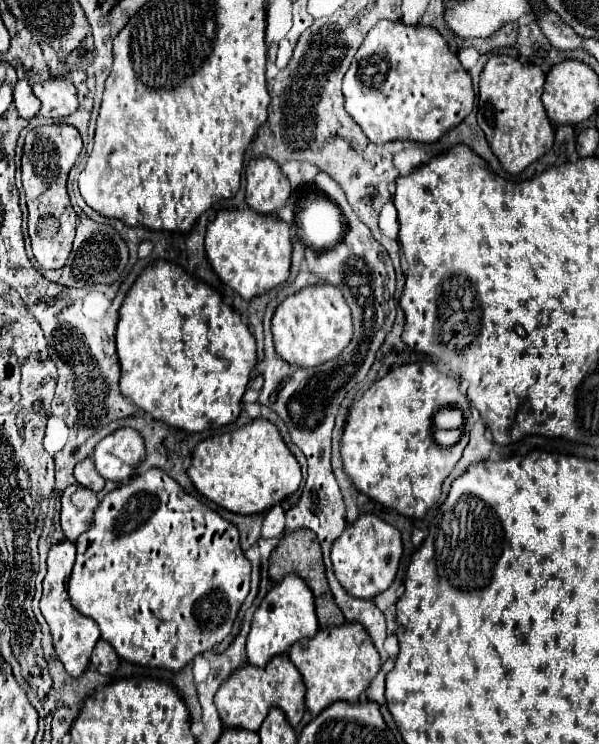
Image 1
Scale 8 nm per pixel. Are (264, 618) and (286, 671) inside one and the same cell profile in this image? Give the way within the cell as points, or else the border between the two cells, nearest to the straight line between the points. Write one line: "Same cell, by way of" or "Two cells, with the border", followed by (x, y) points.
Two cells, with the border (248, 662), (251, 665), (254, 665), (255, 667), (265, 667), (265, 665), (267, 665), (267, 663), (273, 657), (276, 657), (277, 655), (288, 654)

